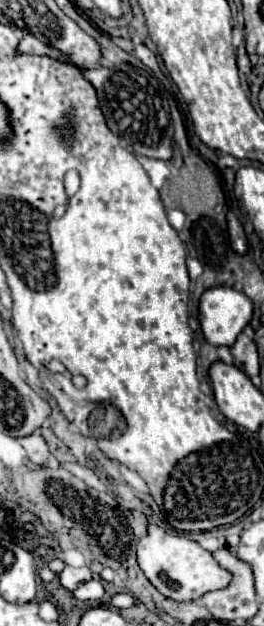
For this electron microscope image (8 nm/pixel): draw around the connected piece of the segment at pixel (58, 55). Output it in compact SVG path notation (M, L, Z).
M24 35L24 39L20 41L20 47L18 47L20 53L36 53L36 55L46 55L46 57L54 57L58 61L70 61L68 55L64 55L62 51L38 41L34 35Z

